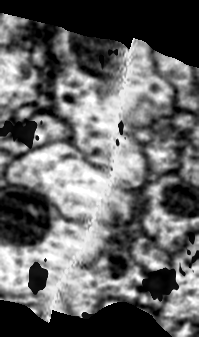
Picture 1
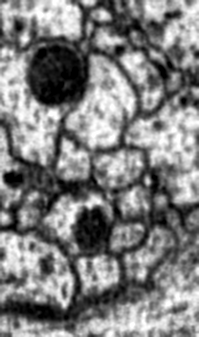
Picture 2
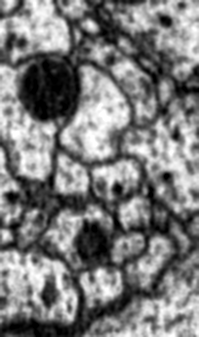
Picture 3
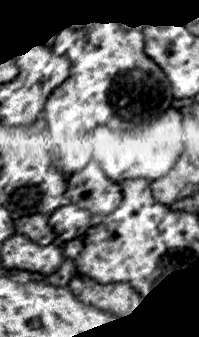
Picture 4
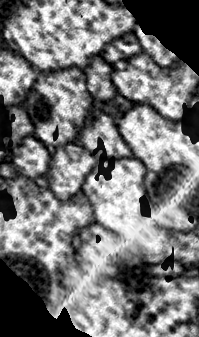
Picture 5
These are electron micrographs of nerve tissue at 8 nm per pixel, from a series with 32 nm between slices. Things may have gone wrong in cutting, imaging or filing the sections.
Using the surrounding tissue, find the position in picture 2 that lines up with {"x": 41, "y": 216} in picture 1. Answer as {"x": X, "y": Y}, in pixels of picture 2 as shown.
{"x": 62, "y": 96}

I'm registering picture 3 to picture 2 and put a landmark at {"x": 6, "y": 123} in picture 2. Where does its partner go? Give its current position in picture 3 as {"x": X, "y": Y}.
{"x": 1, "y": 141}

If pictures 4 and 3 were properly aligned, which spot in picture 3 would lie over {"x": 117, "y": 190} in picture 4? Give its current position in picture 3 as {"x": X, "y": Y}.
{"x": 126, "y": 158}

